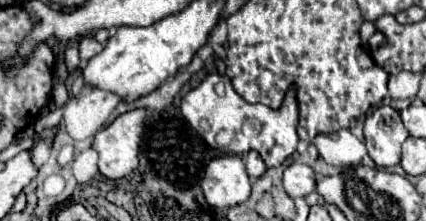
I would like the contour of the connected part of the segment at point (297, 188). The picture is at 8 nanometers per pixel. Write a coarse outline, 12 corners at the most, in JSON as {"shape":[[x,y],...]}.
{"shape":[[306,164],[284,170],[284,190],[290,198],[316,190],[316,174]]}

